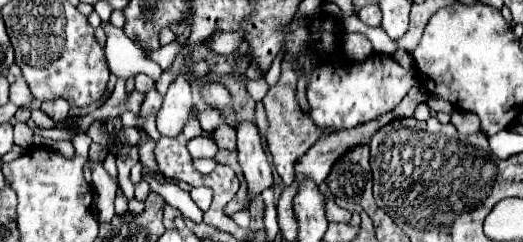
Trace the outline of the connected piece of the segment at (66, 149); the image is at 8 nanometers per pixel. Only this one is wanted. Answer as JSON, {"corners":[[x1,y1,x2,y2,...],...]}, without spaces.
{"corners":[[45,140,43,144,45,144,47,148,59,152,59,154,65,156,65,158,73,158,73,156,75,156,75,148,73,148,73,144,71,144,69,140]]}

